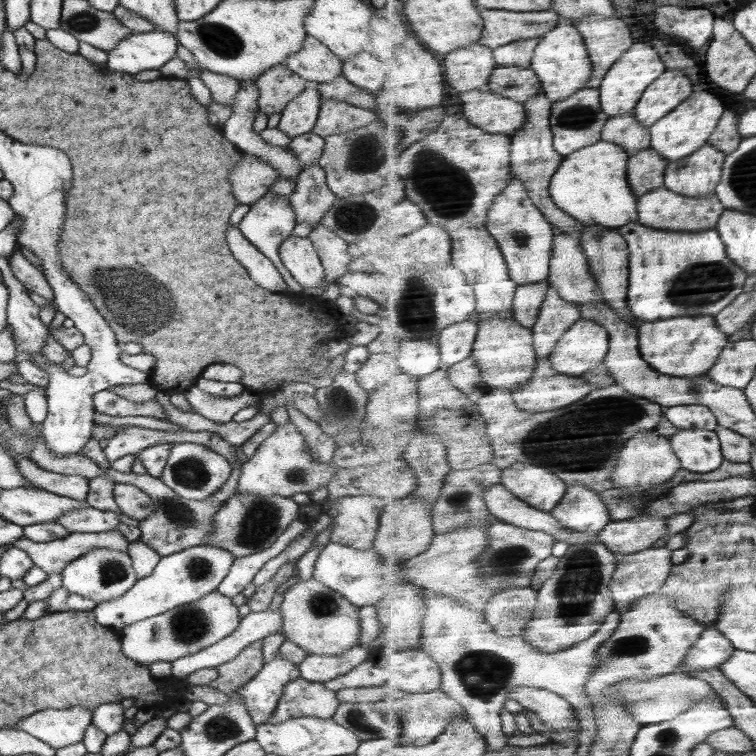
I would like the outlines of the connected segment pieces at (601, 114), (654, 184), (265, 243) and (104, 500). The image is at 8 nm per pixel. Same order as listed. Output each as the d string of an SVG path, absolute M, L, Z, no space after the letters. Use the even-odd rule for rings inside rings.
M585 88L568 100L556 103L551 117L552 129L556 136L556 150L562 152L563 155L572 154L586 146L598 144L600 140L603 140L604 128L607 127L610 119L611 117L604 112L599 88Z
M652 148L638 152L631 158L632 188L636 188L636 192L640 192L640 196L664 186L664 176L671 163L670 160Z
M270 190L262 195L256 202L249 205L249 211L238 224L238 230L248 242L250 242L262 256L268 257L273 265L279 270L283 276L288 290L286 293L294 295L302 295L304 287L296 282L296 279L290 274L290 271L282 264L279 256L279 249L282 242L292 235L293 228L297 225L295 214L285 196L280 196Z
M107 474L89 479L89 489L85 500L87 506L101 511L112 511L120 517L122 523L137 527L139 519L126 516L115 504L114 485L115 482Z

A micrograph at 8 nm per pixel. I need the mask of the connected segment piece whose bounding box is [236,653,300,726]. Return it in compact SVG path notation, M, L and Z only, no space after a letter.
M278 653L268 664L263 664L252 680L236 690L243 698L255 726L270 723L278 699L283 695L284 685L298 677L298 666L290 664Z

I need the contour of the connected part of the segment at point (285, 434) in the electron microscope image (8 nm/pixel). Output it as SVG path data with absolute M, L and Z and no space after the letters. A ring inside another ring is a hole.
M292 421L279 424L264 440L256 452L242 466L237 493L252 493L260 496L280 495L290 497L298 492L311 494L327 486L337 471L333 460L319 463L310 457L306 441Z

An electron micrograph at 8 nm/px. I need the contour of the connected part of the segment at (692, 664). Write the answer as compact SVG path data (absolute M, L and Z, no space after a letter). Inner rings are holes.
M709 627L685 661L688 671L722 667L734 655L736 648L731 640L716 627Z

